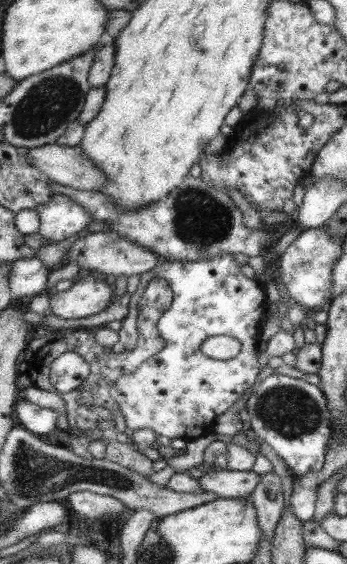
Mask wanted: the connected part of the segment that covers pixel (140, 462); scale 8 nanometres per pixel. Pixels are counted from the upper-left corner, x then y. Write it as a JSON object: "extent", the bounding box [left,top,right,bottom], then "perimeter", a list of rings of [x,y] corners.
{"extent":[102,435,153,477],"perimeter":[[[112,435],[102,438],[102,441],[106,446],[104,456],[109,462],[118,464],[120,467],[132,470],[144,477],[153,473],[152,460],[146,458],[140,451],[116,441]]]}

